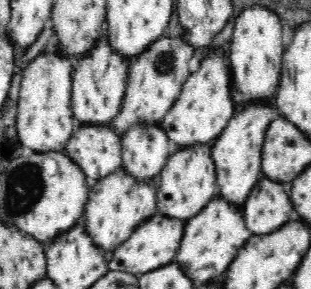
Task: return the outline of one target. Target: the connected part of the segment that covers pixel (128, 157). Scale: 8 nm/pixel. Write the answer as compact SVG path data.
M158 125L134 126L121 138L123 170L132 178L136 185L155 184L155 180L162 175L167 159L175 152L174 145Z

